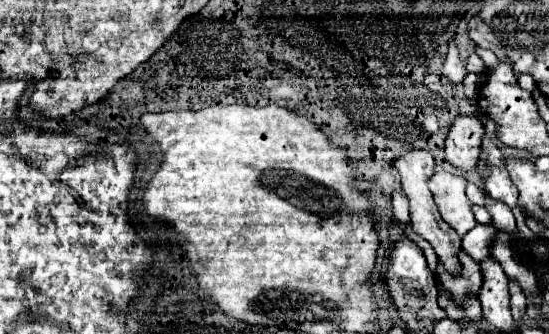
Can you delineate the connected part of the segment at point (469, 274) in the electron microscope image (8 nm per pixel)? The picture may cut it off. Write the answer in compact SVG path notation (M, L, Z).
M459 251L459 265L461 265L461 273L453 275L445 269L445 265L441 265L441 261L437 261L437 281L439 287L447 293L447 297L461 307L463 301L467 299L477 299L479 297L479 289L483 285L483 273L481 273L481 263L477 263L475 259L471 259L471 255L467 251Z

